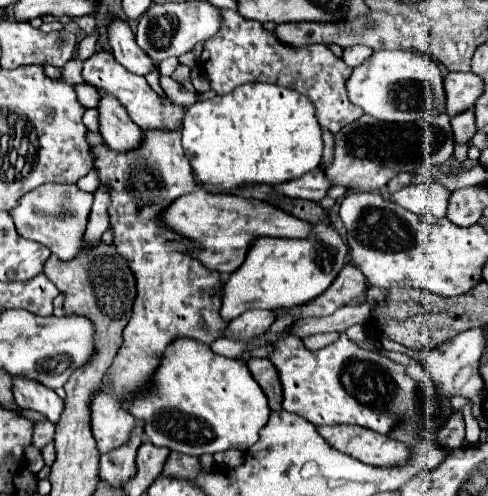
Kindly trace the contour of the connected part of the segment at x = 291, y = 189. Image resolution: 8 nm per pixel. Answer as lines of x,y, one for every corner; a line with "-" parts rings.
315,168
313,172
307,172
307,176
301,176
297,180
289,180
281,186
275,186
275,190
289,198
303,198
303,200
321,200
327,196
329,180
325,178
321,168

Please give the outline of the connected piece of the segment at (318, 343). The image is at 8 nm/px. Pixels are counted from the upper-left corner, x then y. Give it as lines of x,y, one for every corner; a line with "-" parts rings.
339,332
315,334
315,336
307,336
307,338
303,338
303,344
305,344
305,348
311,348
311,352
313,352
313,350
321,350
321,348
333,344
337,338
339,338

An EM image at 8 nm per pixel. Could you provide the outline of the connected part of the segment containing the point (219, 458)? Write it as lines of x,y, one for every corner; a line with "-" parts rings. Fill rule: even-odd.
225,450
225,452
217,452
215,454
215,462
217,464
225,464
225,466
229,466
229,468
235,468
235,466
239,466
241,462
243,462
243,452
241,450

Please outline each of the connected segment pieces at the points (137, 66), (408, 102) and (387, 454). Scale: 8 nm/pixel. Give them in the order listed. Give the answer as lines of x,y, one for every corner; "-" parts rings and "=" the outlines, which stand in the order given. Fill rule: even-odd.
115,20
111,24
109,42
111,42
111,48
113,48
113,56
129,72
139,74
139,76
147,76
153,68
157,68
157,64
147,56
147,52
137,46
135,36
133,36
131,28
125,22
=
381,50
375,52
371,58
367,58
361,66
357,66
347,80
347,92
353,104
363,108
365,114
385,120
385,122
415,122
419,116
433,112
441,114
445,112
445,90
443,90
443,78
437,62
429,56
423,56
419,52
407,52
407,50
-
413,82
421,88
425,88
431,96
419,96
413,94
407,96
407,88
399,84
=
319,426
317,430
329,446
369,466
391,468
391,464
405,464
405,460
413,456
413,452
409,452
409,446
367,428

